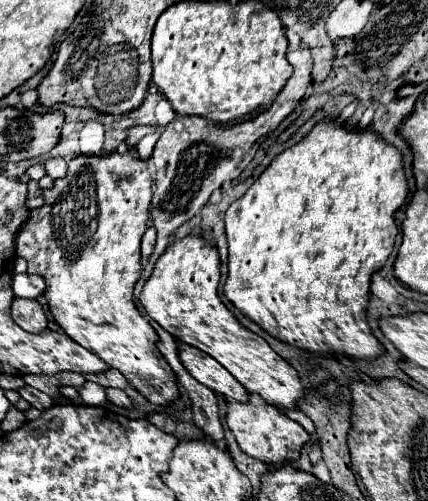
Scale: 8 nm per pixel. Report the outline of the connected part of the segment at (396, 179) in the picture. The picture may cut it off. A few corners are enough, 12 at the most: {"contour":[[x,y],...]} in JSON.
{"contour":[[322,118],[226,210],[226,298],[318,354],[364,310],[400,150]]}

